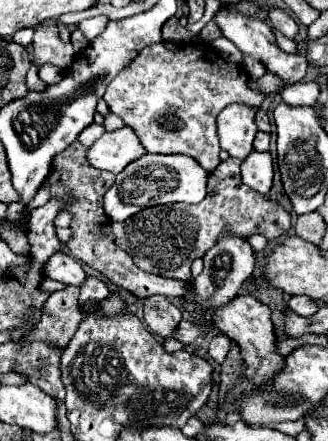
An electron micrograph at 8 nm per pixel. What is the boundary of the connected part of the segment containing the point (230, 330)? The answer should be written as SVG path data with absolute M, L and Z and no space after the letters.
M239 295L227 305L215 309L211 323L221 333L225 333L235 343L239 343L243 359L247 363L245 375L255 385L261 385L263 381L267 381L273 373L277 373L283 367L283 357L275 353L275 333L273 333L273 323L271 323L271 309L263 305L261 301L257 301L253 295Z

